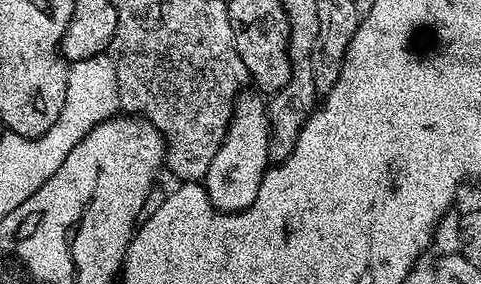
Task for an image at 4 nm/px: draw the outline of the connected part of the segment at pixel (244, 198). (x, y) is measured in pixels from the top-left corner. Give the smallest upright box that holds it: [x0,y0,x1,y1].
[203,92,271,212]

